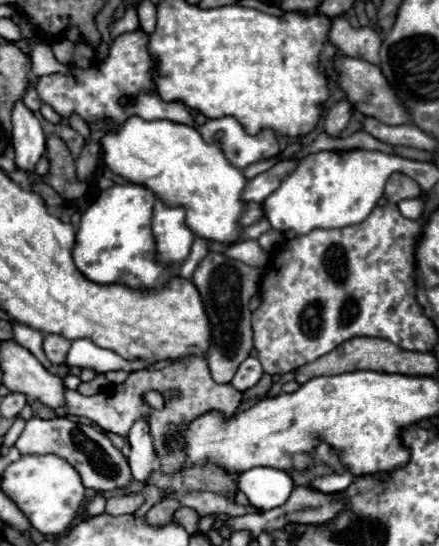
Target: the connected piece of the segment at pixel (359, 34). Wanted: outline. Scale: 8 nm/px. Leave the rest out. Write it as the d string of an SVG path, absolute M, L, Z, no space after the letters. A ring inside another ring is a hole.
M335 16L329 42L335 44L345 56L363 58L371 64L379 64L381 38L371 26L353 28L343 16Z

